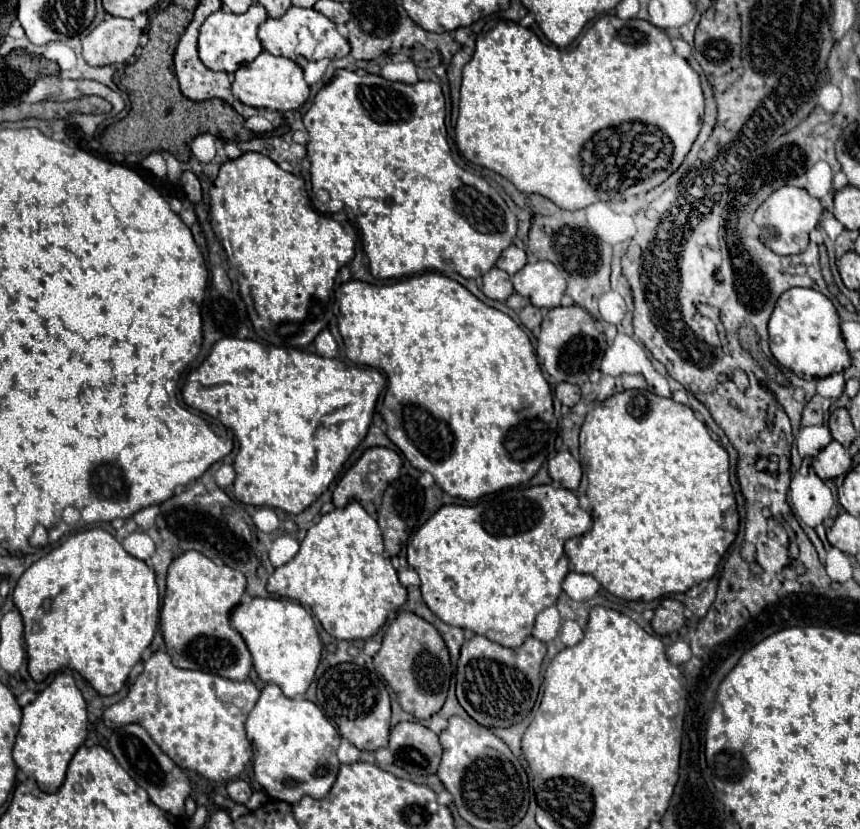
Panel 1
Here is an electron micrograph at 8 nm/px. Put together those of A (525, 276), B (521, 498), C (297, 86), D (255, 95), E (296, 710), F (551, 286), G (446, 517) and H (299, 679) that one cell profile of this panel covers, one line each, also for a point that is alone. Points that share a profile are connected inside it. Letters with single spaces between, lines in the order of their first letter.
A F
B G
C D
E
H

